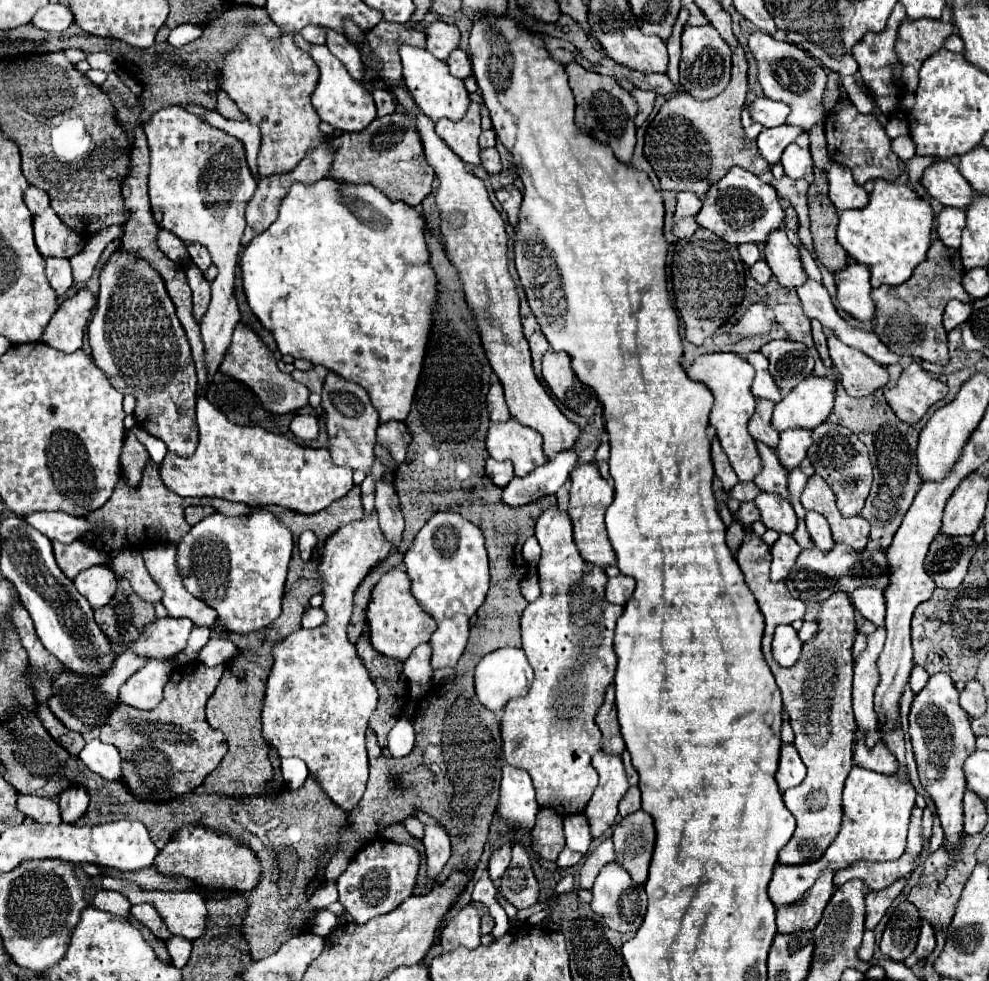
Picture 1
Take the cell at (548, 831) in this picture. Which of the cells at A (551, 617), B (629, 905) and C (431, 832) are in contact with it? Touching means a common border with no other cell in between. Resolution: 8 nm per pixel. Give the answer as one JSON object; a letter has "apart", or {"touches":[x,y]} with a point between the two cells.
{"A":{"touches":[554,810]},"B":"apart","C":"apart"}

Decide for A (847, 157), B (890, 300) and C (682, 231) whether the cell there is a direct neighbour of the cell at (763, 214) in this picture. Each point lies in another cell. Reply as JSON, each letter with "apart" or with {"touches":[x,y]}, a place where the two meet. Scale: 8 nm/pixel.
{"A":"apart","B":"apart","C":{"touches":[696,221]}}

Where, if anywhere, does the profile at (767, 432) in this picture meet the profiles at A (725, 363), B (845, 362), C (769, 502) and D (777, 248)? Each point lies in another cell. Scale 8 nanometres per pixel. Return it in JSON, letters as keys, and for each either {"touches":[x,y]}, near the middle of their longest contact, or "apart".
{"A":{"touches":[748,423]},"B":"apart","C":"apart","D":"apart"}

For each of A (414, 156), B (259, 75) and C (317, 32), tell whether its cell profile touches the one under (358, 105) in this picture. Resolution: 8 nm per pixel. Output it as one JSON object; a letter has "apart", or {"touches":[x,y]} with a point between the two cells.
{"A":{"touches":[357,131]},"B":{"touches":[318,77]},"C":{"touches":[310,42]}}

